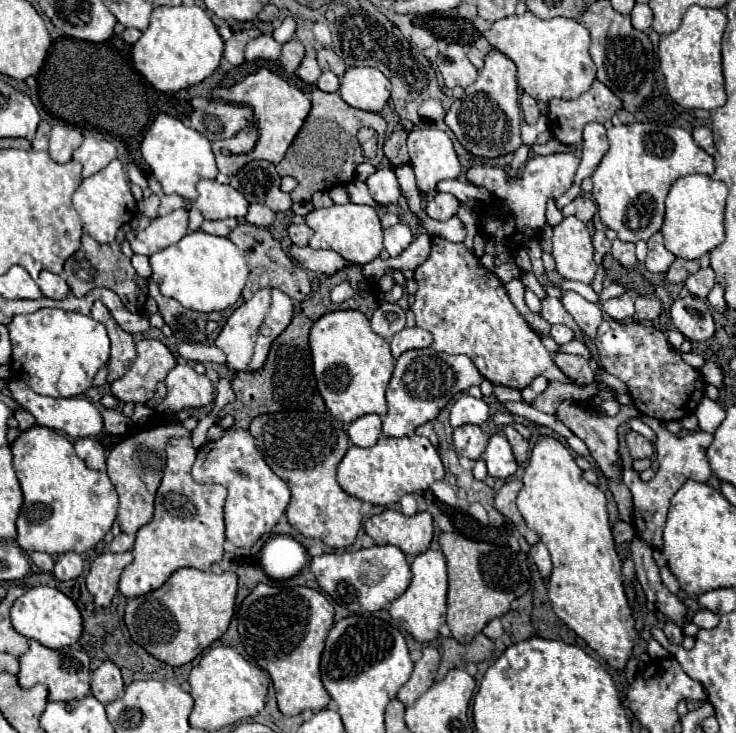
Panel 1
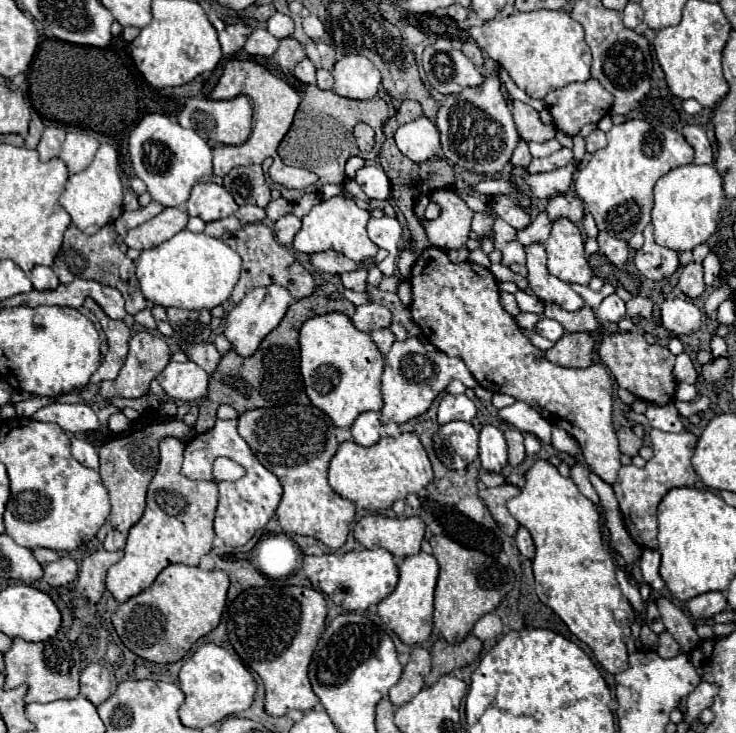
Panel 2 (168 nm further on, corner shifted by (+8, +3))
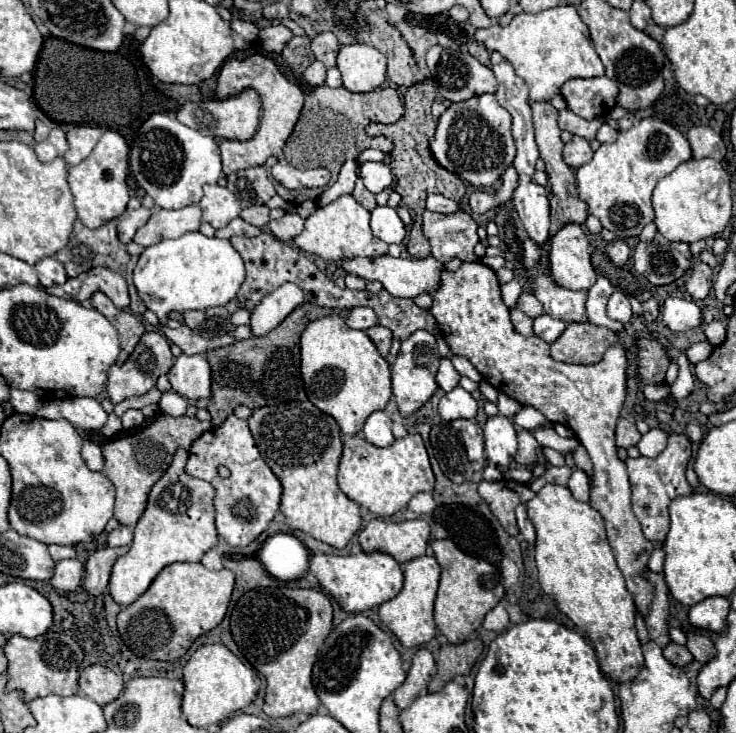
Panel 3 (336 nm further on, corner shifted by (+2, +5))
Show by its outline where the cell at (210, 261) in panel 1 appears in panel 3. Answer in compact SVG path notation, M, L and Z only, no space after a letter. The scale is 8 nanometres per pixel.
M199 231L185 233L177 239L159 241L147 247L135 267L133 283L147 309L155 311L159 321L167 321L169 311L191 311L219 307L231 301L245 279L241 255L227 239L205 237Z

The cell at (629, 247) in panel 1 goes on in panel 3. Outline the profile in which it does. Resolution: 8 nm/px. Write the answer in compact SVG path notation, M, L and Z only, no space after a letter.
M617 239L617 241L607 243L607 255L609 255L609 259L611 259L617 267L621 267L621 265L627 263L627 259L629 259L629 255L631 255L631 249L629 249L629 245L627 245L625 241Z

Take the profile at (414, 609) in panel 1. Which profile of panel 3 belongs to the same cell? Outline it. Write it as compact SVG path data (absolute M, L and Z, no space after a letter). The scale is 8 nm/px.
M423 555L423 557L415 557L415 559L407 561L403 565L403 571L405 571L405 583L403 583L401 593L397 597L385 601L379 607L379 617L397 635L397 639L401 641L403 647L419 647L435 637L433 601L435 601L437 587L439 587L441 567L435 557Z

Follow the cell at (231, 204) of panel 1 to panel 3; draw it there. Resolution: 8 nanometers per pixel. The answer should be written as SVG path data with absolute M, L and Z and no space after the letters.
M207 185L203 191L205 195L199 201L199 207L203 209L203 221L207 221L211 227L221 229L241 213L239 199L229 189L221 185Z

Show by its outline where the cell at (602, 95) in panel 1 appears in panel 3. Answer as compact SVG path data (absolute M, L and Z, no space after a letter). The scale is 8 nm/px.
M609 77L569 79L561 87L561 95L563 95L563 89L565 89L567 107L575 115L579 115L587 121L607 115L615 107L617 95L619 95L617 85Z

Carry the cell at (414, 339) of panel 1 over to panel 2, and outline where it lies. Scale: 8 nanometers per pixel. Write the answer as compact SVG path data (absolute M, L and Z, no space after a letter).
M377 329L377 331L371 331L369 335L371 335L373 343L377 345L377 349L379 349L383 355L387 355L389 349L391 349L391 345L393 345L393 341L395 341L391 329Z

